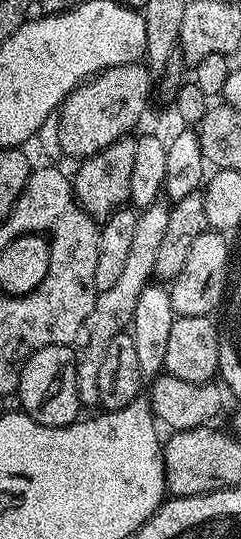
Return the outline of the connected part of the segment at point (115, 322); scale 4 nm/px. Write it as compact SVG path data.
M163 200L154 202L151 206L144 206L138 211L137 228L121 277L118 278L117 284L112 284L110 288L96 293L93 312L89 312L89 316L85 316L85 324L81 324L81 332L77 332L73 349L75 367L77 368L77 396L80 407L93 406L95 408L99 406L97 375L101 373L101 364L105 360L105 348L109 348L109 340L113 340L113 336L124 333L132 325L141 292L155 278L157 251L165 232L169 229L170 211L171 206Z

